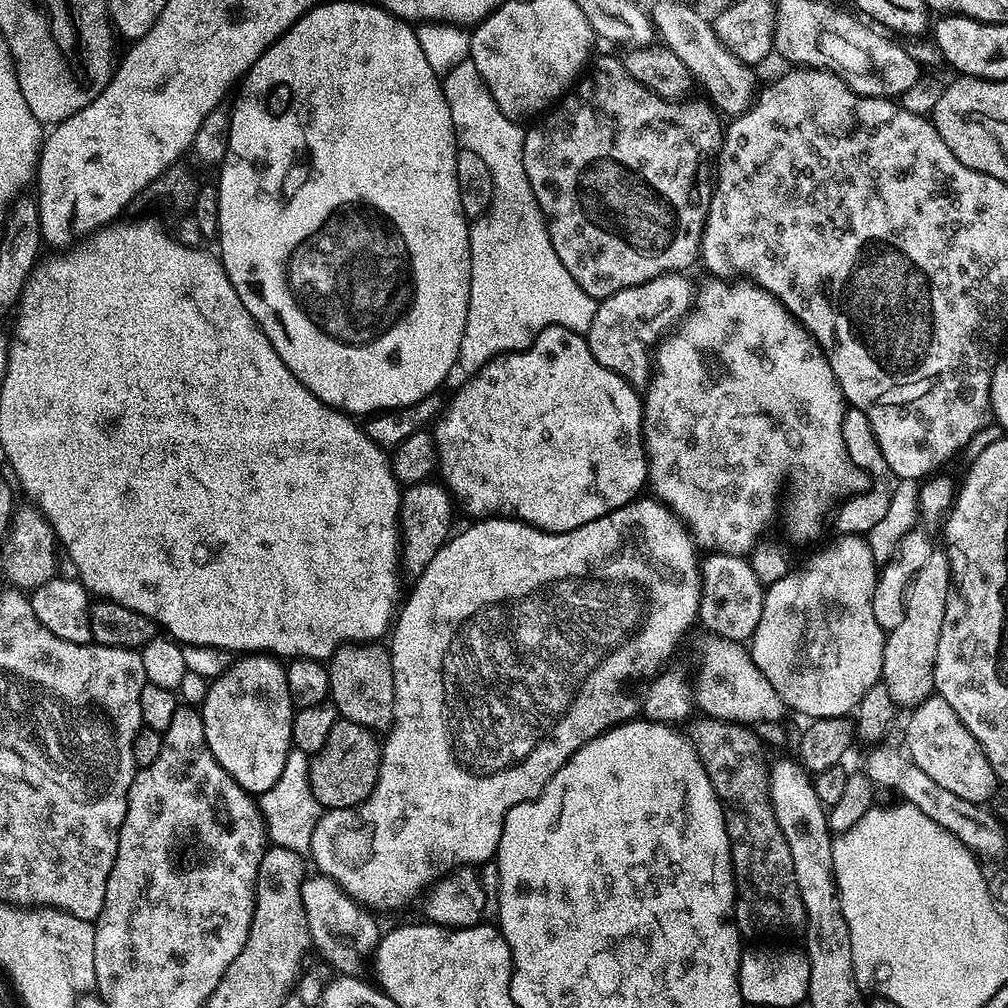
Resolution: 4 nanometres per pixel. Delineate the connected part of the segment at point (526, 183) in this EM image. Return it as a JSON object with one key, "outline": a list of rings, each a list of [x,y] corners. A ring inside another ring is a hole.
{"outline":[[[472,59],[459,62],[458,66],[442,76],[442,83],[459,147],[474,150],[474,154],[478,154],[478,158],[486,162],[492,175],[492,205],[483,216],[471,221],[468,230],[470,302],[460,343],[460,359],[454,369],[455,379],[464,382],[475,376],[485,364],[489,364],[496,357],[529,348],[538,333],[550,326],[562,326],[587,334],[590,322],[594,322],[598,301],[586,294],[586,290],[582,290],[578,282],[574,282],[570,270],[562,266],[562,258],[554,254],[554,242],[550,242],[548,222],[534,198],[530,178],[526,178],[526,166],[522,166],[525,129],[517,121],[506,118],[502,110],[498,110],[498,102],[494,102],[486,82],[482,82],[482,74],[478,74],[478,66],[474,66]]]}

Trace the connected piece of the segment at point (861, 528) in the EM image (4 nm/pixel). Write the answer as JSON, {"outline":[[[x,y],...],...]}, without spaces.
{"outline":[[[849,407],[844,414],[842,422],[842,442],[846,442],[846,454],[850,454],[853,460],[863,472],[867,472],[870,477],[870,483],[862,492],[847,497],[840,509],[836,512],[836,532],[846,536],[864,536],[886,514],[890,507],[890,498],[894,487],[894,477],[890,466],[886,466],[886,458],[882,458],[882,450],[874,438],[874,430],[870,430],[870,422],[862,410]]]}

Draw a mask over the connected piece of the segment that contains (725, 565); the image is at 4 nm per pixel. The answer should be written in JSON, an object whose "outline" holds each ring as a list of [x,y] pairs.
{"outline":[[[712,552],[701,565],[700,614],[699,623],[721,641],[729,643],[745,643],[757,629],[762,618],[762,602],[765,585],[762,584],[753,570],[749,559],[744,556]]]}

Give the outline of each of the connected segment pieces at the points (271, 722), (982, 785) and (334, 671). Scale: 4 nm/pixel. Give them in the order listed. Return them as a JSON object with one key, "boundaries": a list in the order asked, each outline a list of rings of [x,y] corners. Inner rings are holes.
{"boundaries":[[[[244,654],[235,659],[223,673],[208,686],[208,693],[198,711],[204,729],[210,754],[249,794],[259,794],[270,790],[274,782],[286,767],[286,758],[292,751],[292,718],[294,709],[290,698],[290,686],[286,686],[286,667],[277,657],[271,654]]],[[[938,695],[927,696],[921,704],[911,709],[908,720],[908,733],[904,740],[908,743],[907,755],[918,765],[938,786],[958,794],[958,798],[966,798],[966,802],[983,805],[996,795],[998,781],[983,748],[966,730],[966,726],[950,710],[950,702]]],[[[383,643],[343,644],[327,661],[328,695],[339,719],[358,722],[371,732],[384,734],[392,727],[394,716],[394,670],[392,653]]]]}

